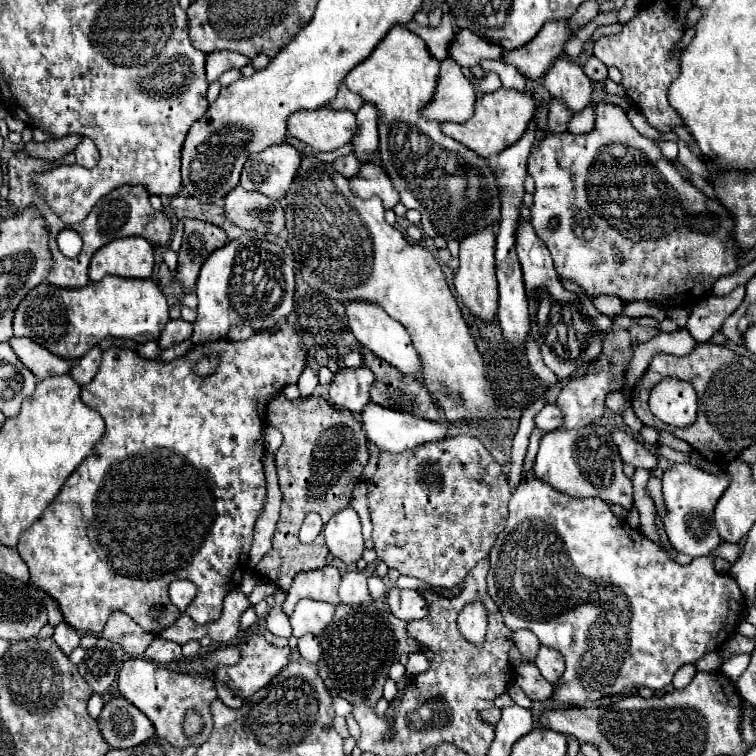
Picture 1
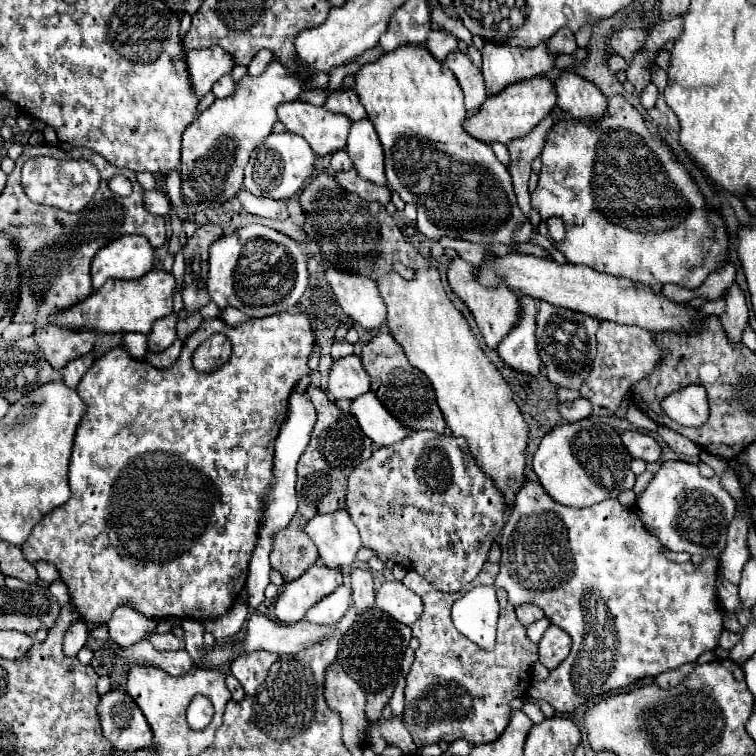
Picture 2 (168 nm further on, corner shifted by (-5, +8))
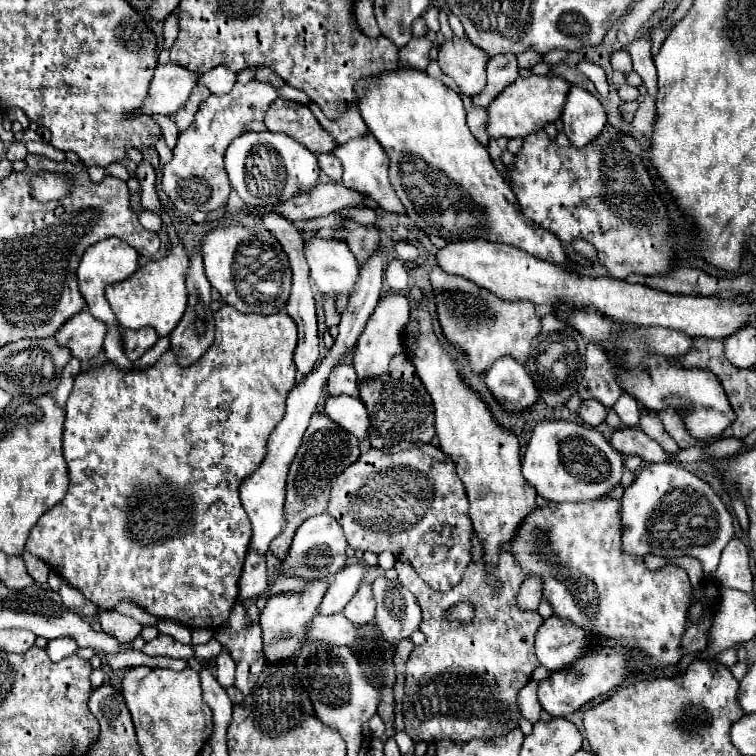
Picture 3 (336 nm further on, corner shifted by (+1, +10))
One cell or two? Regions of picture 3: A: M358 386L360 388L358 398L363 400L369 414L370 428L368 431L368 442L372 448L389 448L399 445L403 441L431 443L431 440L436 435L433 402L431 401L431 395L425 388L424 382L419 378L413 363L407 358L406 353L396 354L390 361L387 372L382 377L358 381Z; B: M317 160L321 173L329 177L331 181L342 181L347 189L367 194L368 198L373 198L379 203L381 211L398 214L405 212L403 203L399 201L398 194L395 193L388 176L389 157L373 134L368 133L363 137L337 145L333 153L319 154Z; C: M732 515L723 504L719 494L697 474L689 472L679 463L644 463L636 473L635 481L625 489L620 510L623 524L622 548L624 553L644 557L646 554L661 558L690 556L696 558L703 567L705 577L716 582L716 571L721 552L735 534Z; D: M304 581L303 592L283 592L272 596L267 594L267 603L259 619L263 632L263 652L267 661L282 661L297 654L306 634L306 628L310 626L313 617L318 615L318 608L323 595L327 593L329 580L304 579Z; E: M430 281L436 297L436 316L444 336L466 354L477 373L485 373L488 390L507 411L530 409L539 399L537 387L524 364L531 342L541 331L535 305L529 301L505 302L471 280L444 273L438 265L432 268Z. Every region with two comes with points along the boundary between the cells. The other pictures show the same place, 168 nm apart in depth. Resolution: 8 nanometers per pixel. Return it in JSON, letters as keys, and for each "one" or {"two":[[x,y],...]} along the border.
{"A":"one","B":{"two":[[333,153],[340,161],[342,180]]},"C":"one","D":"one","E":{"two":[[523,362],[512,356],[502,356],[485,373]]}}

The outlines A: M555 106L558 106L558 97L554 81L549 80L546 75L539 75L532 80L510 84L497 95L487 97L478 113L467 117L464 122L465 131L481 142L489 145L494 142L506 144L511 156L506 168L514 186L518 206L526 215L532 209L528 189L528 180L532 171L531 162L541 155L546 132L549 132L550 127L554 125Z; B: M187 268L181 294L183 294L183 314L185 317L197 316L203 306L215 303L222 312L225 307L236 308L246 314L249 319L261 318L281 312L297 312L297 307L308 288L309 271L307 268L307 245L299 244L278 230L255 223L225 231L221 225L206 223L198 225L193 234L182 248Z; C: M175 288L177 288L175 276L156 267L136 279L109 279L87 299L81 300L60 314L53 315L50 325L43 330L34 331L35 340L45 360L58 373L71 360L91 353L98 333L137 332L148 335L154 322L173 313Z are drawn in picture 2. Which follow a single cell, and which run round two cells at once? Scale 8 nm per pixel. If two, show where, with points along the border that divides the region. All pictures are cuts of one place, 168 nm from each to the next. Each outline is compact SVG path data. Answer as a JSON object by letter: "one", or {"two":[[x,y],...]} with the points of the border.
{"A":{"two":[[552,114],[543,117],[525,135],[512,139],[506,145]]},"B":{"two":[[225,232],[209,247],[206,284],[210,300]]},"C":{"two":[[51,324],[75,328],[90,326],[98,332]]}}

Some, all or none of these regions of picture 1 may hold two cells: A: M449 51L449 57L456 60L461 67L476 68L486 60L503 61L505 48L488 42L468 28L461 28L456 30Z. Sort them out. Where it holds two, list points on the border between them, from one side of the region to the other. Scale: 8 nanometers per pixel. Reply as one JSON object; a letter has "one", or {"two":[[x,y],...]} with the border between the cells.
{"A":"one"}

